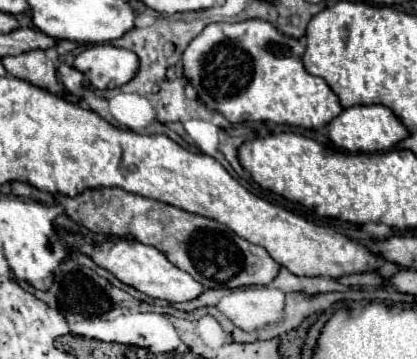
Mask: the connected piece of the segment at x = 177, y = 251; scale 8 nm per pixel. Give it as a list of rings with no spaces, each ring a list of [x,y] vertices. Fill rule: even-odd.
[[[96,188],[74,198],[56,196],[56,200],[60,206],[64,206],[74,222],[86,226],[92,232],[128,236],[158,248],[174,266],[186,270],[204,288],[268,286],[280,272],[280,264],[274,262],[262,246],[250,244],[248,240],[234,234],[228,226],[158,200],[130,194],[122,188]]]

